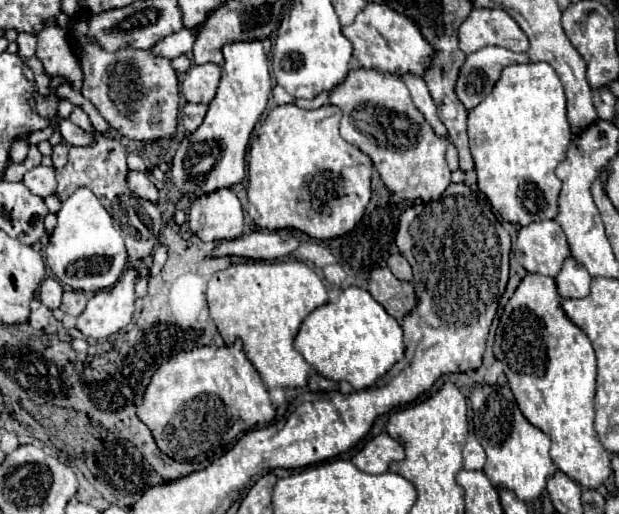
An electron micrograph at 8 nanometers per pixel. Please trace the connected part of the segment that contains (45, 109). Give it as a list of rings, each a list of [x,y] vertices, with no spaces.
[[[54,76],[54,78],[50,78],[50,94],[48,94],[48,96],[40,96],[38,92],[34,92],[34,94],[28,98],[32,110],[34,110],[38,116],[42,116],[42,118],[46,118],[46,120],[56,120],[56,116],[58,116],[58,104],[60,104],[60,98],[58,98],[58,94],[56,94],[56,88],[58,88],[60,84],[66,84],[66,78]]]

